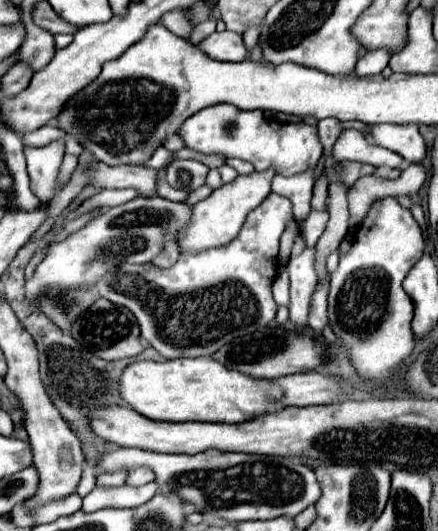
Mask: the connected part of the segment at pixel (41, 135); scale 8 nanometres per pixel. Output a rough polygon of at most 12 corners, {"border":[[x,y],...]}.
{"border":[[47,126],[25,134],[27,146],[43,146],[65,138],[57,126]]}

